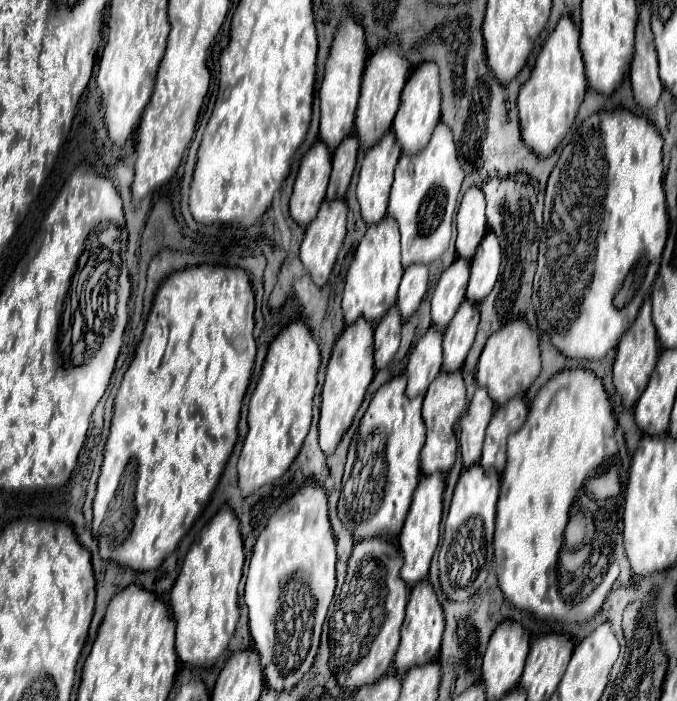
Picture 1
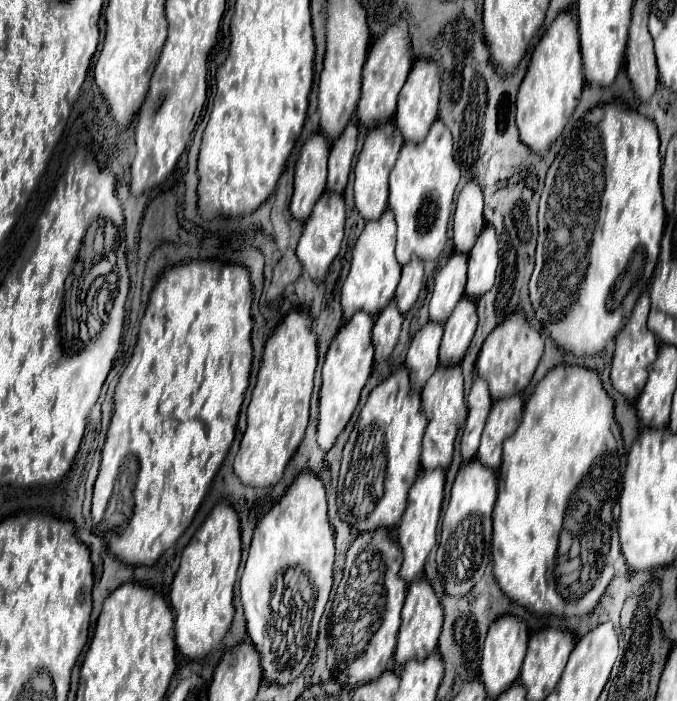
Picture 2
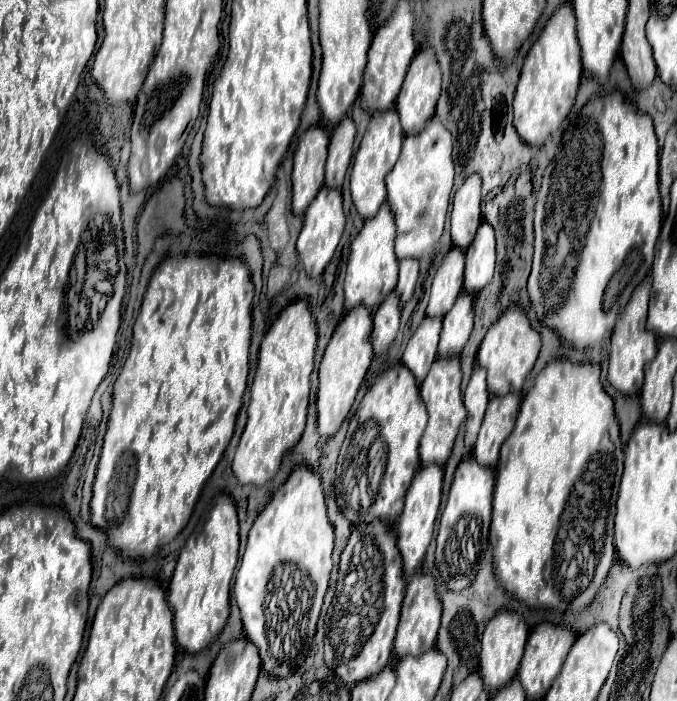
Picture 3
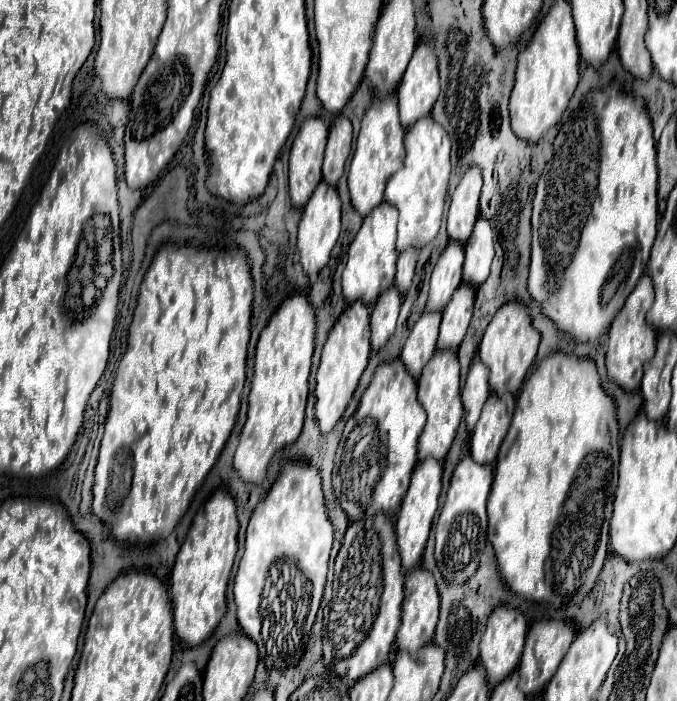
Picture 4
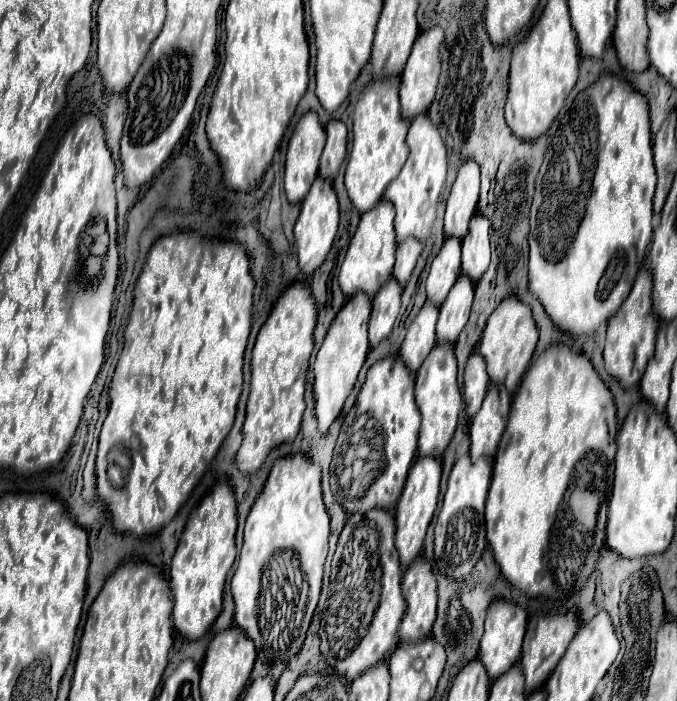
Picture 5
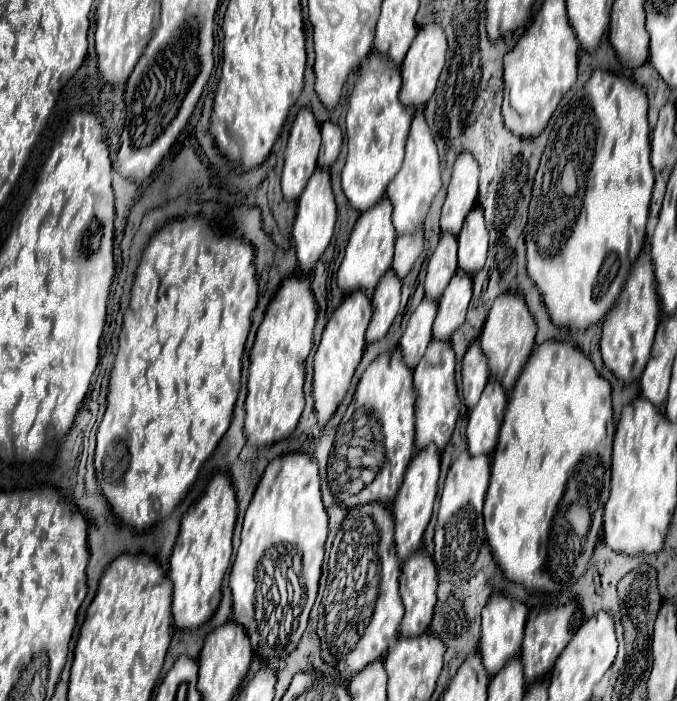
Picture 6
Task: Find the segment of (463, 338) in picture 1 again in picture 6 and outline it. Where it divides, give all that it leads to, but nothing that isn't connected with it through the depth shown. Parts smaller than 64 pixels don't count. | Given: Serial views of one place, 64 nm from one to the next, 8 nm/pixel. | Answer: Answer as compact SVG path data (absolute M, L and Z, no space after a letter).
M458 270L438 300L438 316L432 328L434 340L450 340L452 332L462 326L470 296L472 296L472 276Z

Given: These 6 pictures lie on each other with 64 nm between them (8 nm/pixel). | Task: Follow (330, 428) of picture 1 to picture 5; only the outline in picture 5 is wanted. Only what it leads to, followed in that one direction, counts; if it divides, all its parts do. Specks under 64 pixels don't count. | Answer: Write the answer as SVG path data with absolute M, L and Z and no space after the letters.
M362 292L350 296L342 310L336 314L334 322L330 324L324 344L316 354L314 362L314 398L316 398L316 418L320 432L328 432L330 424L338 418L344 400L348 398L350 390L354 388L356 376L366 360L368 354L368 320L370 320L372 302Z

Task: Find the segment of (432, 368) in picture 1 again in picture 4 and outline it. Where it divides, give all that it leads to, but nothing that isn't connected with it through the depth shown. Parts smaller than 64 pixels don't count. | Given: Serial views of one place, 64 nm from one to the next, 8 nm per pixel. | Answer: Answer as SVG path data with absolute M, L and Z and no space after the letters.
M424 310L414 328L410 330L410 336L402 348L400 360L406 364L408 372L418 378L426 362L432 358L436 350L436 338L438 338L438 326L440 326L440 312L428 312Z

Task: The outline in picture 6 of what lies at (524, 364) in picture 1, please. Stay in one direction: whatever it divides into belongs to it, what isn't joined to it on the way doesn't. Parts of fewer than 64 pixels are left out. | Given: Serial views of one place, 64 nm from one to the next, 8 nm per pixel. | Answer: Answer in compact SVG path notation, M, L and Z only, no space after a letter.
M504 292L496 298L492 304L492 310L486 318L484 330L480 334L480 346L484 352L488 352L488 366L490 374L502 382L506 388L518 378L524 362L528 360L536 336L536 322L524 302L524 296L518 292Z

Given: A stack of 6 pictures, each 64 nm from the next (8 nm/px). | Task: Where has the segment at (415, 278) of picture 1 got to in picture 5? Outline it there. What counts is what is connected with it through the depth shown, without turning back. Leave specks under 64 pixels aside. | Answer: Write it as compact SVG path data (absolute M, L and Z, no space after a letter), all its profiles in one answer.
M404 240L404 244L398 244L396 250L396 264L394 264L394 278L398 280L400 286L404 286L416 266L416 260L422 252L424 244L420 240Z

